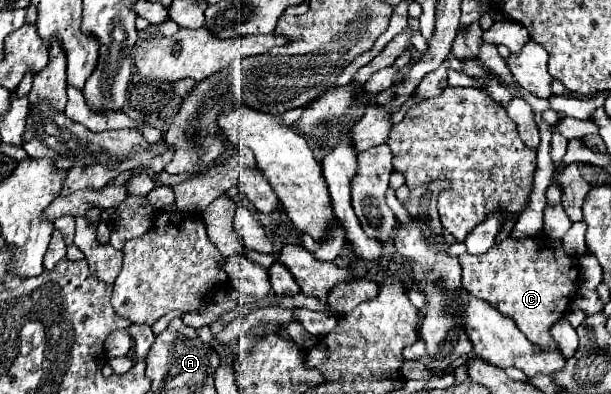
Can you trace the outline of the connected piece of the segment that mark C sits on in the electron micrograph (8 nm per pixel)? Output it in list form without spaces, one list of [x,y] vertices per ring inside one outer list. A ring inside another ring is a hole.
[[[537,237],[537,239],[505,239],[501,245],[491,247],[483,255],[461,255],[461,285],[475,293],[475,297],[491,303],[501,315],[515,321],[525,337],[541,349],[555,351],[557,343],[551,335],[551,327],[563,319],[569,303],[577,291],[577,261],[569,257],[561,241]]]

